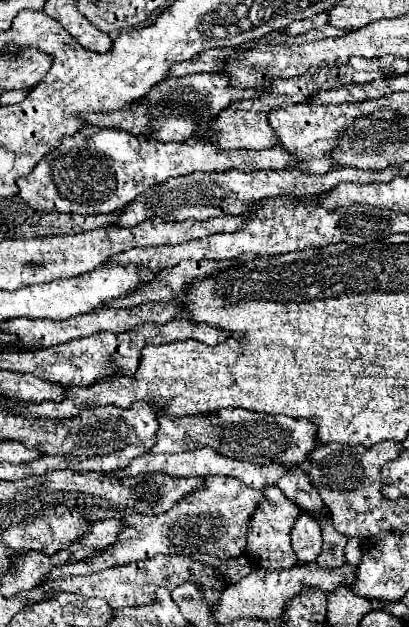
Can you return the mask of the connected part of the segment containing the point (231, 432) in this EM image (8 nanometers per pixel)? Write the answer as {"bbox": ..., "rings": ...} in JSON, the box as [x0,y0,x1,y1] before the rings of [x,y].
{"bbox":[152,410,318,466],"rings":[[[220,410],[216,414],[208,416],[182,416],[182,418],[158,418],[158,442],[152,448],[154,454],[180,454],[186,450],[196,450],[202,446],[212,446],[214,450],[220,450],[220,454],[244,460],[252,464],[288,464],[288,466],[300,466],[304,464],[308,452],[312,452],[318,444],[316,440],[316,424],[312,424],[306,418],[290,418],[284,414],[262,414],[252,410]]]}

